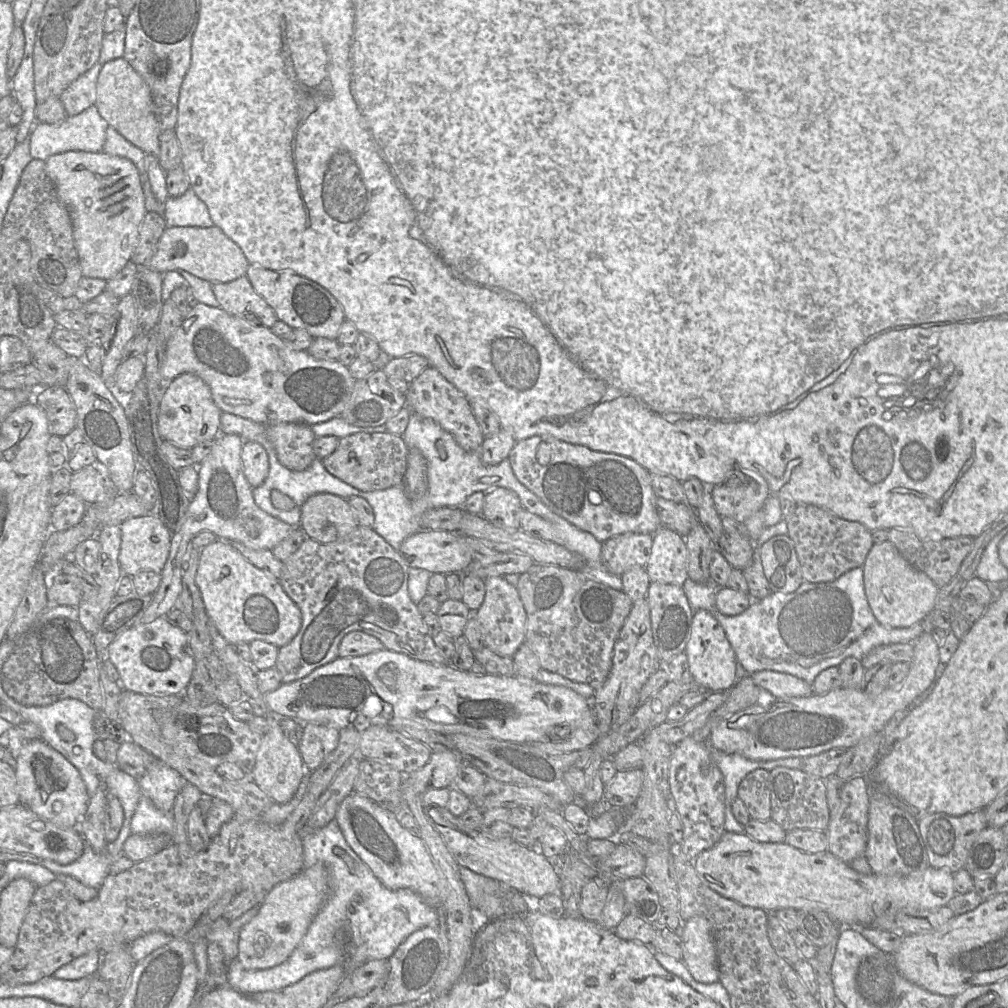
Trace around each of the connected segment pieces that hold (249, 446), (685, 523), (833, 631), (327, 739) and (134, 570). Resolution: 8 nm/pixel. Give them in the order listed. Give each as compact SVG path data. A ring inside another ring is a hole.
M244 441L241 460L244 476L250 486L260 486L269 473L269 458L265 448L258 442Z
M657 497L656 510L662 526L677 532L684 538L698 520L696 510L686 502L674 502Z
M863 567L851 569L831 582L804 581L792 593L772 592L762 600L753 600L743 613L735 616L724 615L717 609L716 594L721 587L712 580L697 583L688 578L682 587L693 612L707 610L717 619L735 651L737 661L748 675L762 670L772 670L791 674L812 685L821 671L839 666L847 657L861 660L880 645L913 643L926 630L925 621L906 628L885 627L880 624L866 597Z
M303 723L299 750L307 772L316 770L338 745L339 730L313 723Z
M158 516L126 519L121 528L120 569L134 576L141 571L161 574L169 556L172 533Z

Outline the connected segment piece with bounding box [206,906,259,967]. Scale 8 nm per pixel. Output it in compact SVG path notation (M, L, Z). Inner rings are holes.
M254 906L239 918L229 921L227 927L213 930L206 935L207 942L216 942L221 947L227 967L231 960L238 957L241 928L257 915L258 910L259 906Z

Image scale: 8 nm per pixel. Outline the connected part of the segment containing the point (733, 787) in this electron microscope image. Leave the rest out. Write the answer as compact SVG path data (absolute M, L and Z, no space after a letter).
M712 749L710 752L718 768L722 772L725 783L725 821L724 828L727 832L743 833L744 826L739 823L732 812L732 802L738 797L738 787L744 777L756 769L771 771L776 767L787 767L799 769L802 766L803 758L787 757L776 760L755 761L743 757L740 754L727 754Z

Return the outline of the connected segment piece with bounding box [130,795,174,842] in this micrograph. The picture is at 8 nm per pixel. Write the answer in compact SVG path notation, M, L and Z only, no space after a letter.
M141 795L131 820L130 830L132 834L165 833L172 836L173 842L172 811L161 811L151 799Z

